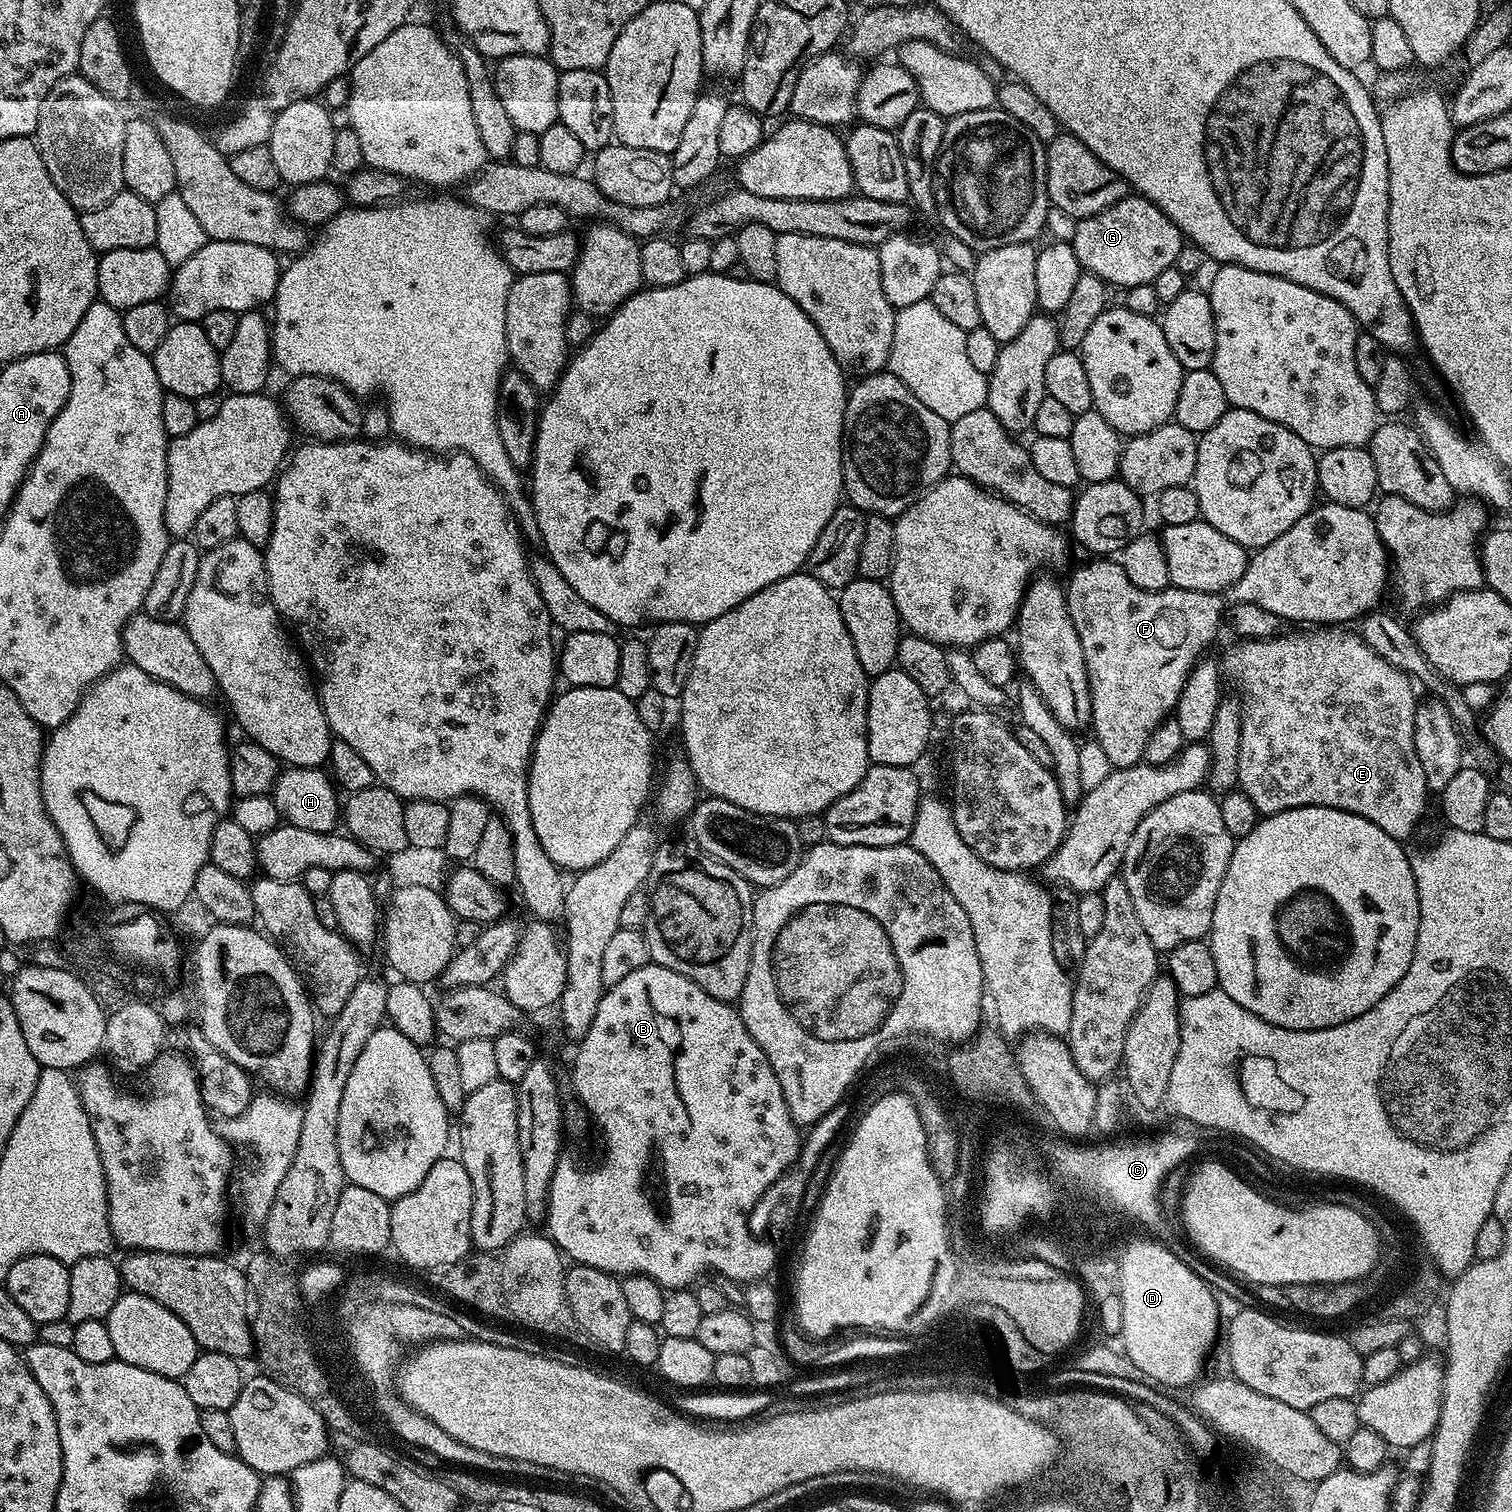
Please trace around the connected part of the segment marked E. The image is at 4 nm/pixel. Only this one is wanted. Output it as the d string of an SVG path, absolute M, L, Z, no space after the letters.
M1312 626L1307 630L1298 630L1302 632L1288 632L1268 636L1264 640L1251 640L1249 638L1241 639L1240 644L1232 644L1224 652L1224 660L1222 659L1222 672L1225 677L1228 676L1234 683L1240 687L1240 692L1244 695L1244 704L1242 700L1242 715L1240 718L1240 741L1238 742L1238 778L1240 779L1239 791L1245 792L1250 798L1250 802L1254 802L1254 806L1264 816L1273 816L1275 812L1285 812L1286 810L1294 810L1295 808L1305 808L1306 806L1326 806L1327 808L1337 808L1338 810L1346 810L1350 814L1358 814L1362 818L1366 818L1370 822L1374 822L1374 826L1378 826L1382 830L1386 830L1386 834L1390 834L1390 838L1401 842L1408 842L1408 839L1416 832L1416 827L1420 824L1420 819L1424 816L1424 811L1428 808L1428 798L1430 791L1427 786L1426 777L1422 772L1421 763L1418 762L1418 754L1415 753L1414 742L1414 716L1418 703L1418 696L1412 693L1414 687L1413 681L1402 670L1398 670L1394 666L1390 666L1390 662L1386 662L1386 658L1382 658L1378 654L1374 654L1374 650L1370 650L1370 646L1366 646L1366 642L1360 637L1359 631L1352 630L1344 626Z

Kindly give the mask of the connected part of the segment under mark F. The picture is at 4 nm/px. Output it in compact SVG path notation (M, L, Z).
M1092 558L1089 564L1084 564L1081 568L1076 568L1072 572L1072 577L1069 580L1066 580L1066 595L1068 597L1068 609L1070 610L1070 622L1074 622L1074 630L1078 630L1078 642L1082 646L1082 654L1084 655L1084 661L1086 662L1086 674L1088 675L1088 689L1090 690L1090 698L1092 699L1092 722L1090 725L1091 731L1096 731L1094 733L1094 738L1099 744L1102 746L1103 752L1108 755L1110 758L1110 762L1112 763L1113 769L1118 768L1129 768L1130 766L1134 766L1135 764L1141 763L1144 758L1144 751L1146 750L1146 742L1150 738L1150 734L1154 734L1154 730L1158 725L1160 725L1163 720L1169 719L1176 711L1176 703L1178 702L1178 698L1182 694L1182 686L1186 686L1186 678L1192 672L1193 666L1196 665L1196 661L1201 659L1205 655L1204 652L1208 647L1212 644L1212 639L1216 636L1216 631L1220 628L1220 620L1222 624L1222 617L1226 612L1226 603L1224 604L1224 596L1219 592L1199 592L1198 590L1186 590L1185 588L1173 588L1171 586L1164 588L1160 592L1151 592L1150 590L1138 590L1138 586L1134 586L1132 582L1130 582L1130 578L1126 578L1126 570L1122 570L1122 566L1112 558Z

